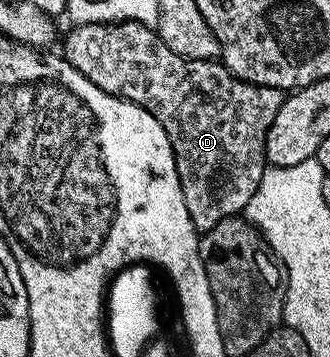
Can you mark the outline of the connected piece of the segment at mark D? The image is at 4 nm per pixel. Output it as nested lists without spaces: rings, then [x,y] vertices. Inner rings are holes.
[[[94,22],[92,26],[72,25],[70,29],[71,31],[68,32],[67,39],[63,42],[63,50],[61,49],[62,57],[66,58],[69,64],[73,64],[73,68],[77,68],[77,72],[81,72],[86,78],[93,80],[93,84],[97,84],[97,88],[101,88],[105,92],[123,99],[125,102],[132,102],[141,108],[145,108],[158,120],[161,128],[165,128],[165,132],[169,136],[169,144],[173,148],[173,156],[177,164],[177,176],[181,184],[185,208],[189,208],[189,216],[193,220],[195,229],[202,232],[213,228],[221,220],[242,215],[247,208],[247,199],[253,196],[253,192],[257,192],[257,188],[261,184],[261,176],[267,162],[267,133],[273,124],[273,116],[277,116],[277,108],[281,108],[285,97],[284,91],[277,88],[269,88],[268,86],[254,86],[251,82],[242,82],[219,60],[189,60],[188,58],[177,56],[177,52],[170,50],[160,40],[158,33],[152,27],[143,26],[139,22],[116,22],[114,24]],[[203,186],[209,193],[216,194],[219,198],[203,198]]]

